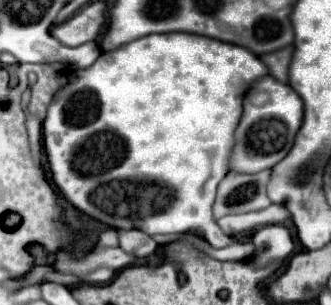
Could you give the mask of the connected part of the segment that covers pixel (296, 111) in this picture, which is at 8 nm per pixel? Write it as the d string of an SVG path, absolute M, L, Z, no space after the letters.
M270 75L254 81L254 85L250 85L250 89L244 95L242 117L234 131L234 147L228 159L228 171L258 173L262 169L274 167L290 151L300 123L302 99L290 85L280 83Z

